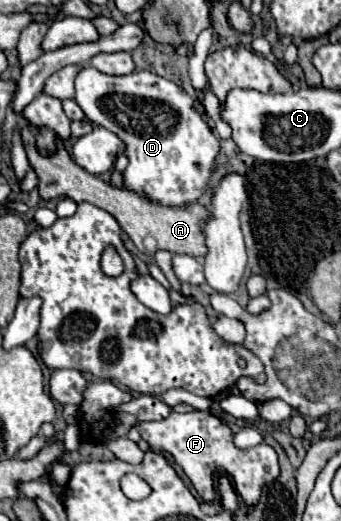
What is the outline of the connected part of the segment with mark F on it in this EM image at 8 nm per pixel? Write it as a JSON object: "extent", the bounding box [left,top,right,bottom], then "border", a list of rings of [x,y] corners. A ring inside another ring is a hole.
{"extent":[139,411,279,505],"border":[[[171,411],[171,415],[163,421],[139,423],[139,433],[149,443],[151,449],[169,453],[171,459],[183,467],[185,475],[191,479],[197,493],[205,501],[217,499],[213,475],[219,475],[219,473],[225,473],[233,479],[239,497],[247,505],[255,505],[259,499],[261,487],[265,483],[273,481],[275,477],[279,477],[277,453],[269,445],[261,443],[261,445],[257,445],[253,449],[245,449],[245,451],[237,449],[233,445],[231,429],[225,423],[221,423],[217,417],[213,417],[211,413],[203,413],[203,411],[175,413],[175,411]]]}

